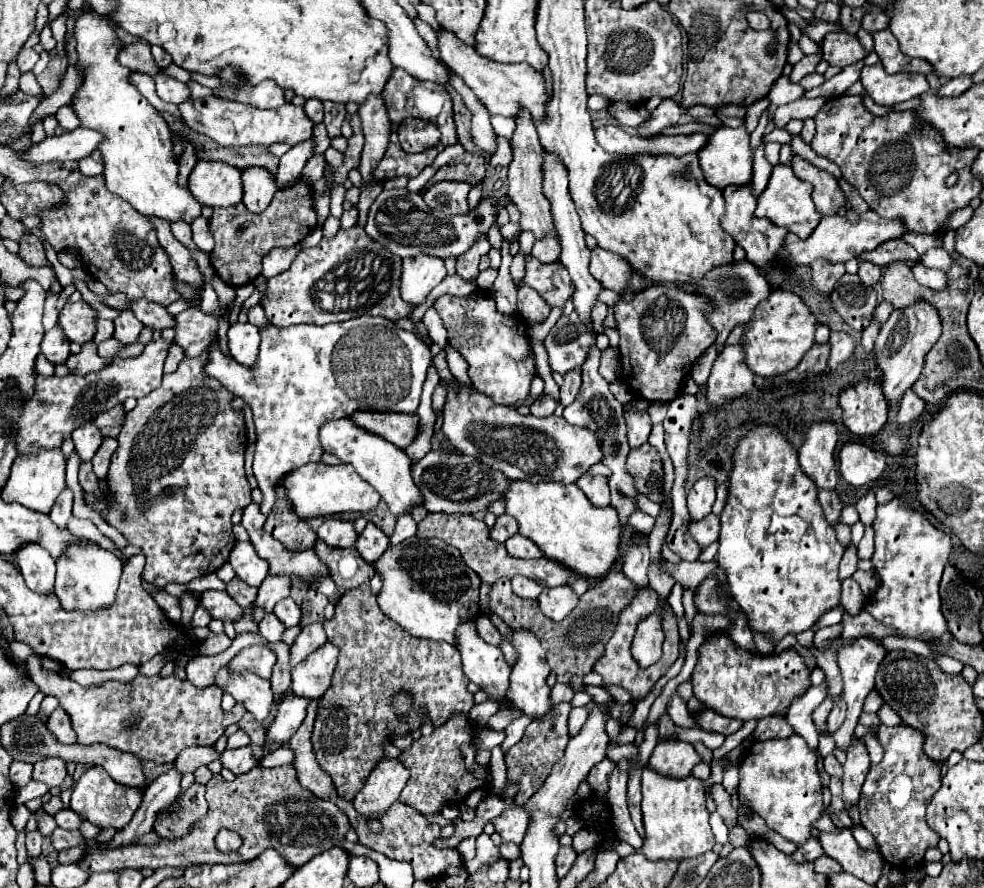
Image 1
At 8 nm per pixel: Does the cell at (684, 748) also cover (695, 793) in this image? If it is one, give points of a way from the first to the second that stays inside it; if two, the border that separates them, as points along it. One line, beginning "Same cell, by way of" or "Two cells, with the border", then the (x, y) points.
Two cells, with the border (648, 765), (657, 772), (671, 778), (681, 779), (692, 775)

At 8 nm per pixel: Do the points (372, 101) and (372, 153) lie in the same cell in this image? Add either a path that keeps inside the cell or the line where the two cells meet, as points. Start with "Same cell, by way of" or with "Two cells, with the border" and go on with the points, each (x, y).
Same cell, by way of (369, 121)

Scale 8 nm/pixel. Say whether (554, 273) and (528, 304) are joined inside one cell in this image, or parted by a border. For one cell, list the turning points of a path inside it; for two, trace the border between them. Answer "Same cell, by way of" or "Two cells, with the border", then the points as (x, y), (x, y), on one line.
Two cells, with the border (522, 283), (536, 290), (541, 295), (541, 298), (552, 307)

